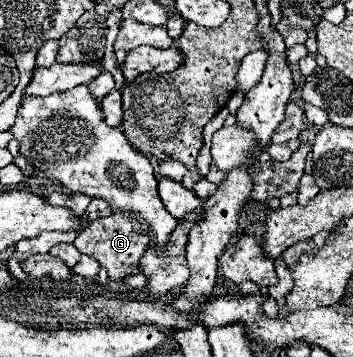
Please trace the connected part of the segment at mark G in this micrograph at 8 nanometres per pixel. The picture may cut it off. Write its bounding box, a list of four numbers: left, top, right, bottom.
[74,211,150,281]

